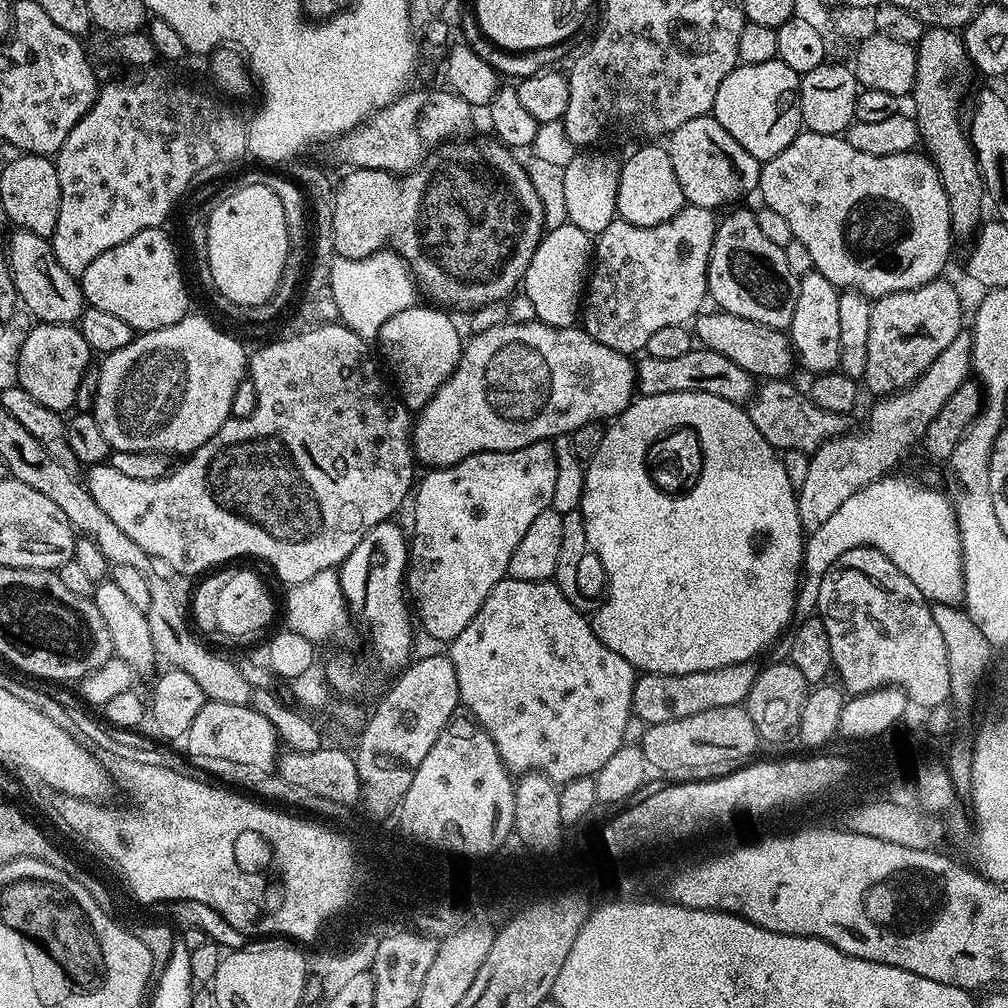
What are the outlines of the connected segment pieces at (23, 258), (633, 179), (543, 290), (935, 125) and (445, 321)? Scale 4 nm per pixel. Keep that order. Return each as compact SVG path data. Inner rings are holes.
M23 230L13 233L8 240L8 268L12 271L12 284L21 302L28 307L27 315L42 324L75 325L86 307L79 279L58 266L49 237Z
M648 142L645 148L640 148L628 161L621 163L620 181L617 188L616 216L619 219L630 222L639 228L657 228L660 224L667 224L668 221L675 218L677 214L686 206L682 189L678 184L677 175L674 174L673 163L670 160L670 154L667 147L658 145L656 142Z
M563 222L545 231L522 281L522 292L525 292L539 323L555 328L571 328L577 323L593 252L594 242L591 235L574 224Z
M929 27L918 41L916 48L916 81L910 93L910 101L916 107L914 119L926 145L927 155L940 171L940 181L950 206L950 226L953 237L975 237L981 227L980 215L986 204L986 189L976 151L968 140L965 121L960 120L960 103L967 94L968 83L974 77L972 59L966 54L964 37L950 28Z
M417 304L408 307L401 313L394 314L378 330L379 355L382 360L384 355L385 362L392 367L392 372L396 375L398 395L410 410L419 410L428 405L432 395L444 385L460 360L462 339L460 340L457 326L449 317L451 315L443 309L426 306Z

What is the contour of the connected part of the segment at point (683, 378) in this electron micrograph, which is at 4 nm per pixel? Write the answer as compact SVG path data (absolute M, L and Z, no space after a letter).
M703 346L693 347L691 352L678 358L650 358L645 355L635 361L636 392L641 396L666 394L667 392L701 392L714 394L731 404L747 405L754 395L754 378L742 366L734 366L730 358L722 358L714 350Z

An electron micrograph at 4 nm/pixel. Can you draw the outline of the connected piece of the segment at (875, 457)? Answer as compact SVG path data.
M961 334L930 362L927 370L903 392L877 399L868 412L868 421L851 434L833 436L817 452L808 457L810 470L806 482L798 489L798 518L805 533L811 534L830 519L830 514L842 506L852 494L858 494L875 480L895 473L896 468L912 452L912 447L925 439L930 422L938 418L939 411L950 401L972 372L972 337Z

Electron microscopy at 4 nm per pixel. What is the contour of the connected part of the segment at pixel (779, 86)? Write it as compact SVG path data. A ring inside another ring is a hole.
M780 59L757 64L740 64L718 86L718 98L714 98L711 115L726 128L743 150L748 150L758 161L769 160L802 131L800 119L801 73L790 70Z

